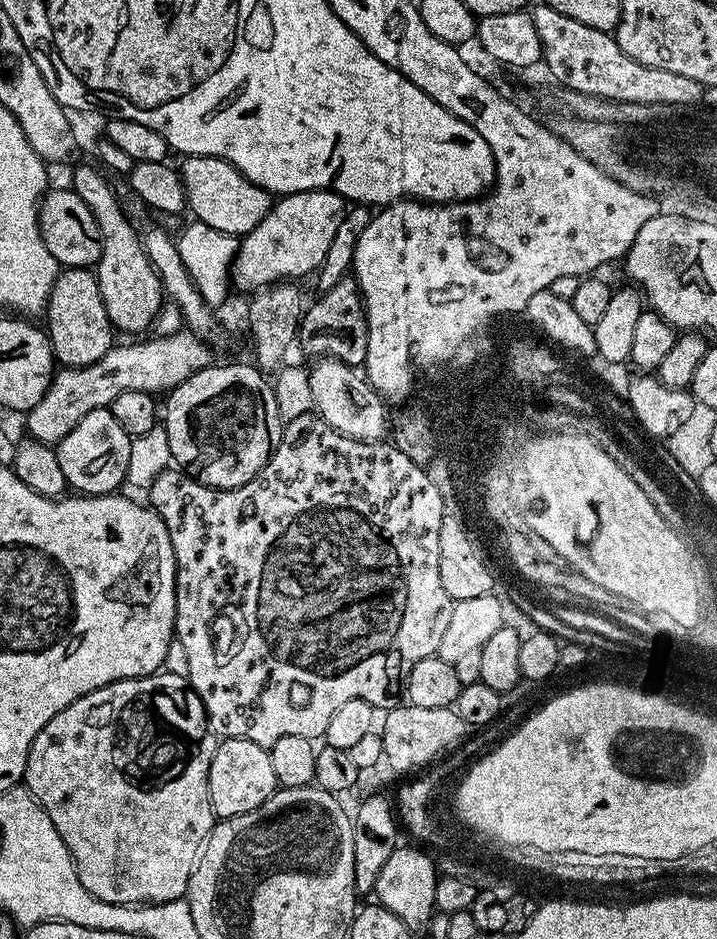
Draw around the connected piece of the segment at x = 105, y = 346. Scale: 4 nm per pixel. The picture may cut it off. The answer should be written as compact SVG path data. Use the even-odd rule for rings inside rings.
M68 266L57 275L56 281L52 284L52 293L48 296L46 313L48 312L48 328L46 335L52 345L54 360L57 365L65 368L85 368L102 354L106 354L114 347L114 329L110 318L106 314L106 306L102 302L102 290L96 281L95 271L89 270L84 266Z

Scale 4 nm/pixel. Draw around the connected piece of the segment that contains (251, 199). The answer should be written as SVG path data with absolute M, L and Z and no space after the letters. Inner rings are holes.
M184 156L182 162L184 165L179 165L178 171L180 181L184 184L187 211L192 211L192 216L206 226L225 232L226 235L243 238L250 230L254 230L254 226L258 226L258 222L262 222L262 218L266 218L266 214L272 209L274 200L266 189L247 180L230 162L217 156Z

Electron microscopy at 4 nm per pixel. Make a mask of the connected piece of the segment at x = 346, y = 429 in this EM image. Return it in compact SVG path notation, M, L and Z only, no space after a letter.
M327 358L317 359L313 364L316 365L310 368L309 380L319 416L344 436L367 444L383 441L390 432L390 412L387 412L386 401L372 389L363 371L341 360Z

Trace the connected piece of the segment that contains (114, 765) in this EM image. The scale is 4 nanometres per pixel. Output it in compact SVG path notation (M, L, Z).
M159 671L151 676L139 676L129 680L115 680L112 684L102 686L98 690L80 696L62 711L57 712L46 726L33 738L28 751L28 761L24 771L23 783L32 797L46 810L50 822L54 822L54 830L66 842L66 850L70 850L72 861L76 864L76 873L102 902L111 904L165 904L171 900L179 900L187 893L190 874L196 869L196 862L200 858L200 849L208 839L214 823L212 807L210 806L210 790L208 789L208 775L210 762L216 753L217 737L208 727L208 716L204 713L202 698L188 682L187 676L179 676L173 672Z

